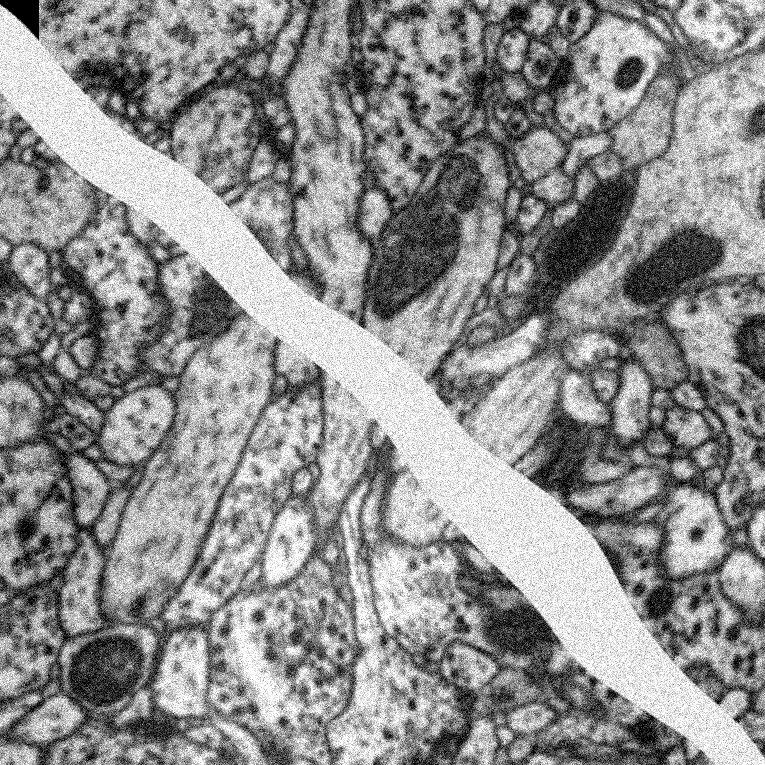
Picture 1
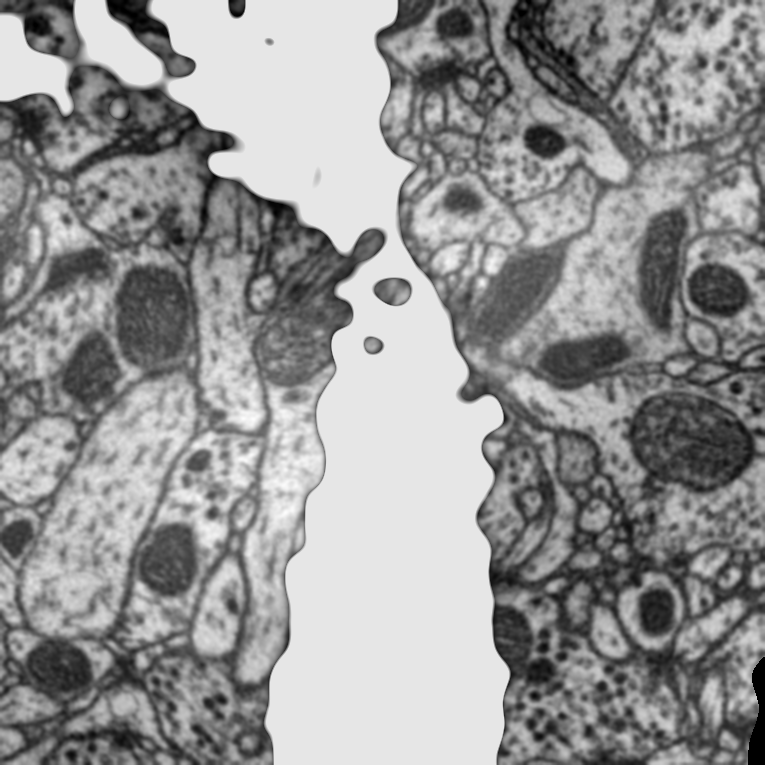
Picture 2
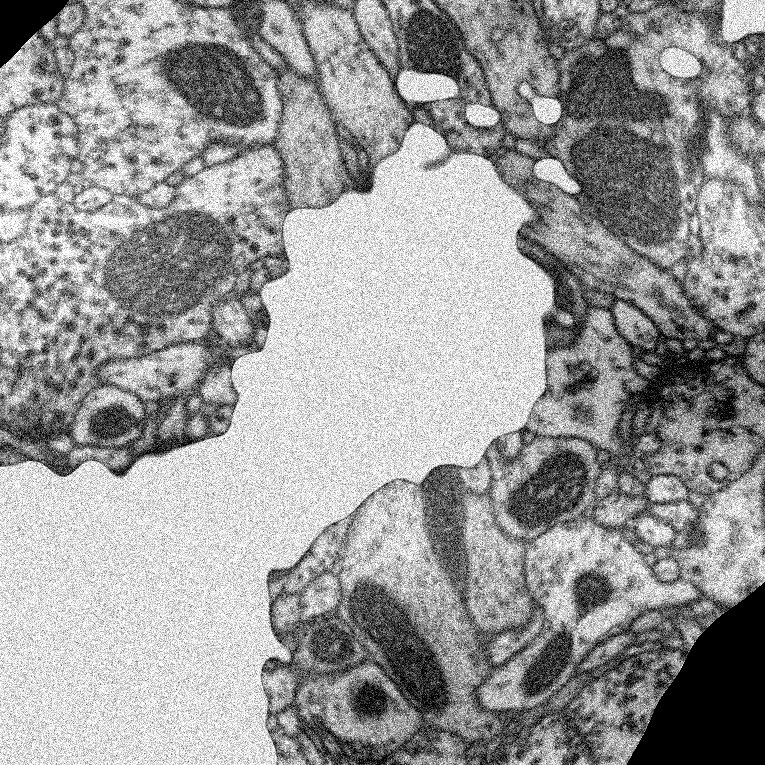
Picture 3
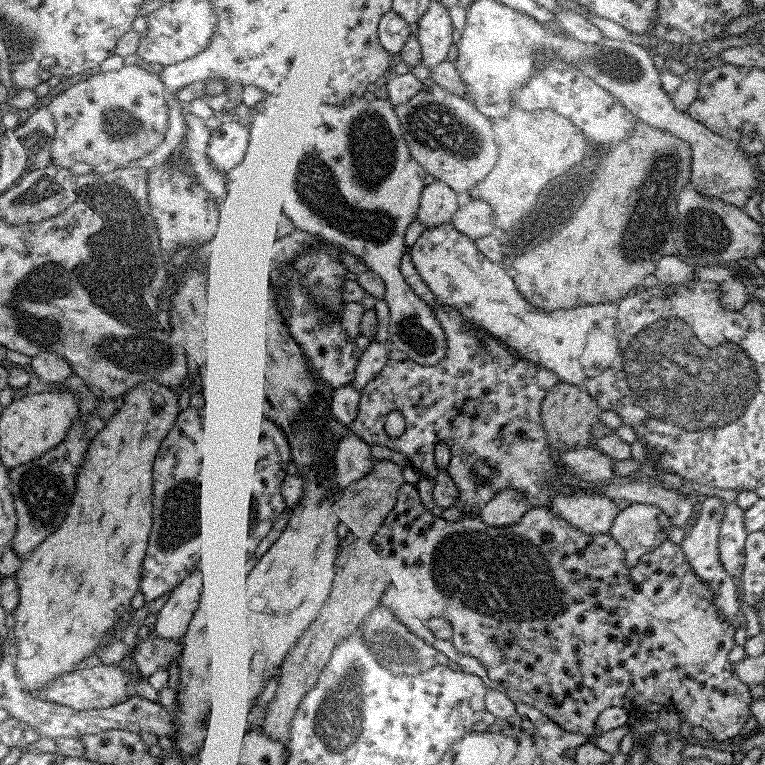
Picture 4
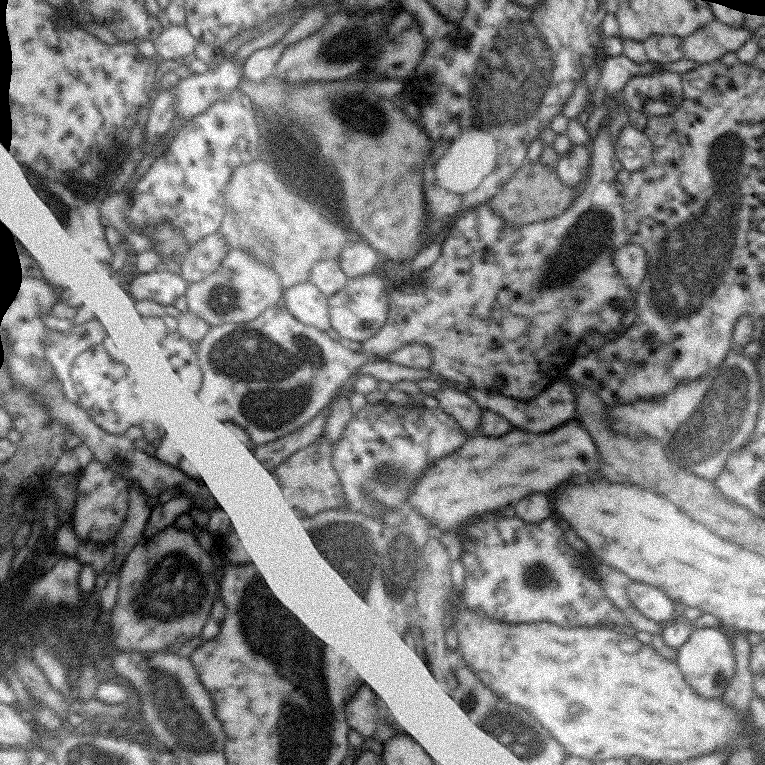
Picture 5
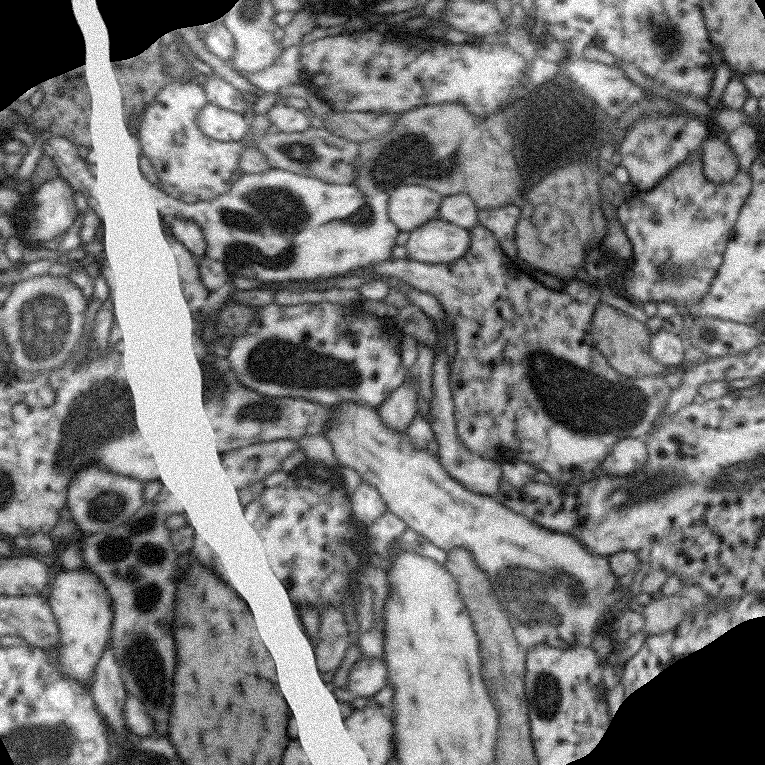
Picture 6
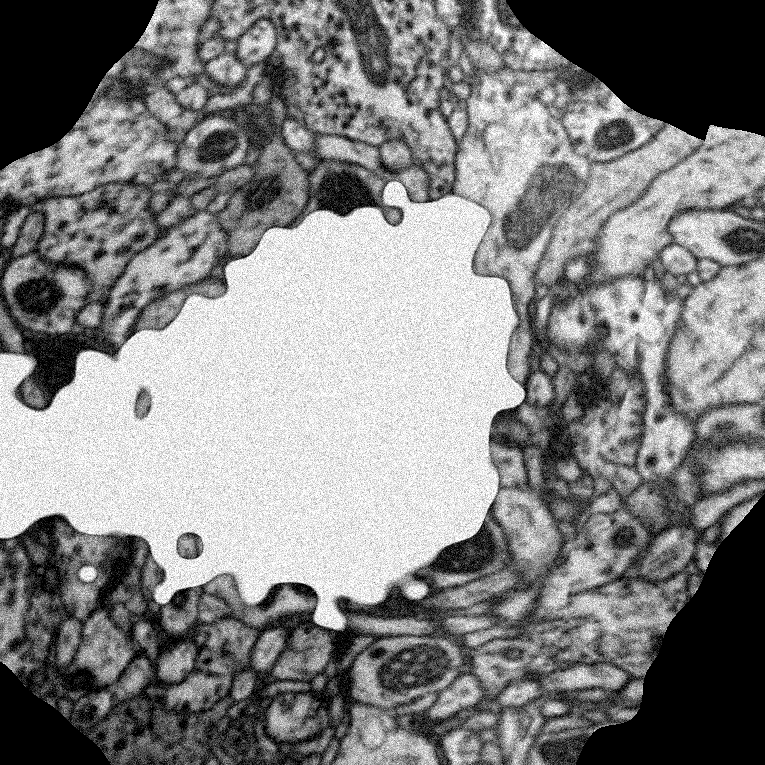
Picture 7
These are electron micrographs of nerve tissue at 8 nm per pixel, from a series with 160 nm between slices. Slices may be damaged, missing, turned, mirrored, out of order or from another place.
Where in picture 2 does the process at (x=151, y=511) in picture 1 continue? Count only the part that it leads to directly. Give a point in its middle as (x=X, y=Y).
(x=71, y=592)

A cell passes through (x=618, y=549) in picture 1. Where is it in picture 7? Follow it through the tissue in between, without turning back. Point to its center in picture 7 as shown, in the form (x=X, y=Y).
(x=385, y=60)

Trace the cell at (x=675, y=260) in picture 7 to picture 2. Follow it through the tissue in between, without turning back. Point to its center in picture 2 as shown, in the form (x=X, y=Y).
(x=216, y=633)

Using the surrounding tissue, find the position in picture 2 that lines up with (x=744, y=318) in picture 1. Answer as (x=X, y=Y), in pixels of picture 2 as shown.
(x=658, y=406)

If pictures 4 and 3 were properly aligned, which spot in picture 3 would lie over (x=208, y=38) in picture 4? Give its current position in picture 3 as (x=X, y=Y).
(x=743, y=382)

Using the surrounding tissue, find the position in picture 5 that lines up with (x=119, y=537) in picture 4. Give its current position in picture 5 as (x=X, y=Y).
(x=551, y=655)

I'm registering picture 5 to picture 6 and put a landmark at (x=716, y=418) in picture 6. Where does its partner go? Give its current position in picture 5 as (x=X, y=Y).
(x=657, y=171)

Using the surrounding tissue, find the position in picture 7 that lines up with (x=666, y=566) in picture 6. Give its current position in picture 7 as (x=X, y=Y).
(x=451, y=85)

